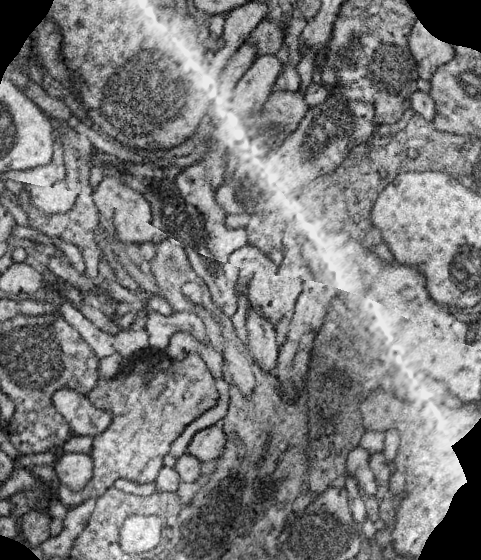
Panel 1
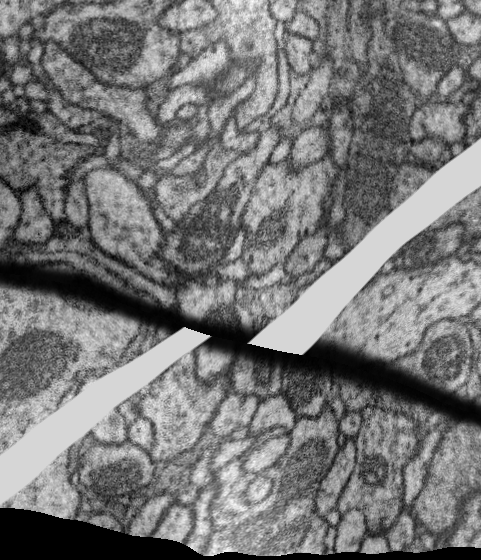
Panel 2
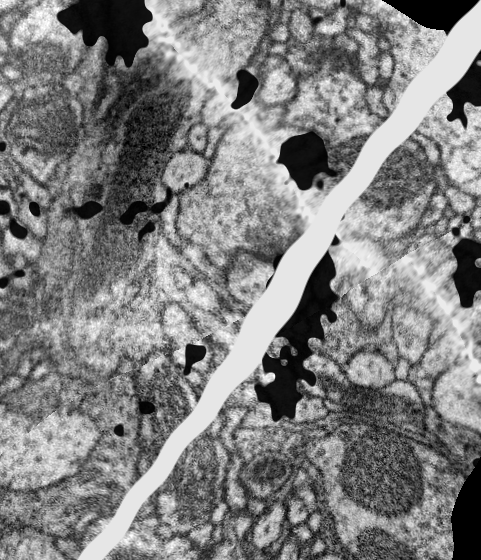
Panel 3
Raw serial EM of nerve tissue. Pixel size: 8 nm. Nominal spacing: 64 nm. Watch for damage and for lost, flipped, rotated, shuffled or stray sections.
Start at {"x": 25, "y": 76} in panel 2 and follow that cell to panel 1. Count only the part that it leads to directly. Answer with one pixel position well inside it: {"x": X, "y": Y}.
{"x": 19, "y": 277}

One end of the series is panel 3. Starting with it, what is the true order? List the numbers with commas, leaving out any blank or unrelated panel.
3, 1, 2

